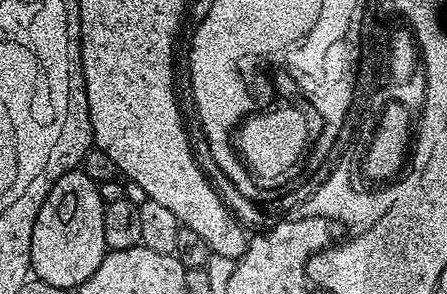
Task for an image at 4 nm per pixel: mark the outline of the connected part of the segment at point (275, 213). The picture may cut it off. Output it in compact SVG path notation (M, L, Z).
M190 60L190 72L182 72L182 76L186 76L186 88L182 88L182 100L186 100L186 120L190 120L190 128L186 135L190 137L190 147L194 159L202 165L202 171L206 173L210 185L214 187L220 199L226 203L226 207L233 212L238 223L243 226L255 224L255 229L262 230L281 221L287 214L293 213L296 204L294 200L290 201L290 198L300 188L296 180L290 180L288 188L274 192L274 196L265 200L263 196L250 196L250 192L242 192L242 188L238 188L238 184L234 184L234 176L230 176L230 172L226 172L226 168L222 168L222 164L218 164L218 156L214 156L214 144L210 144L210 132L206 132L206 120L202 120L202 108L198 108L198 92L194 92L194 60Z

